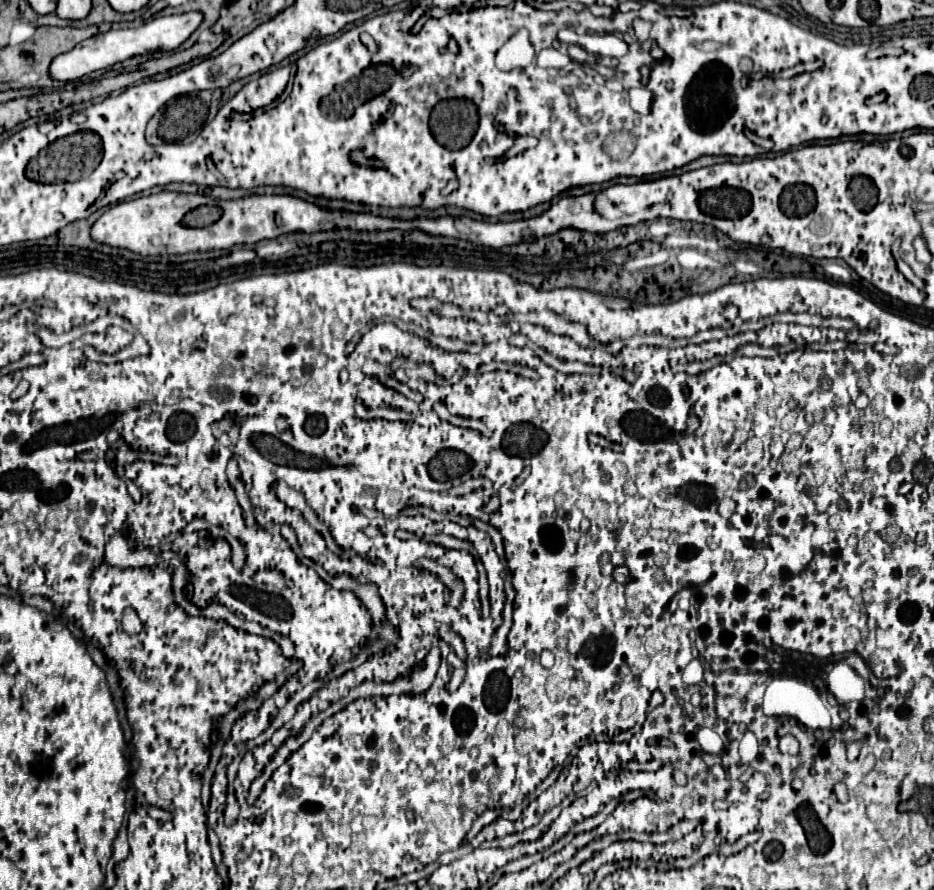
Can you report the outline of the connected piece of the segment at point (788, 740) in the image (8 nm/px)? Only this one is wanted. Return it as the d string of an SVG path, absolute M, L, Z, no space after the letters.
M786 735L779 741L779 749L782 753L797 754L799 752L799 743L792 735Z

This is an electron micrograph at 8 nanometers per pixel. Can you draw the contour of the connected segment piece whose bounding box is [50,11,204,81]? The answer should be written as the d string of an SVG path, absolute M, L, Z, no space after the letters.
M190 11L190 13L182 13L182 15L158 17L158 19L146 23L142 27L136 27L136 29L118 29L118 31L94 35L94 37L78 43L70 53L58 55L52 61L50 73L58 81L74 81L74 79L80 79L82 75L112 67L114 63L126 61L136 55L148 55L148 53L156 53L156 51L174 51L198 29L198 25L202 21L204 21L204 15L200 11Z

